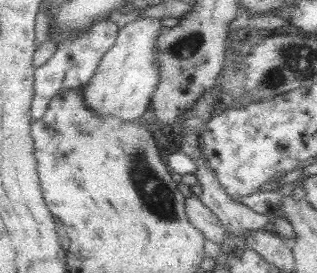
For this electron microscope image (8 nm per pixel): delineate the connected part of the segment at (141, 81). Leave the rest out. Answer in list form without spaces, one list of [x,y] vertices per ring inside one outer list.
[[[138,17],[121,29],[116,46],[103,58],[101,69],[86,86],[87,104],[98,114],[115,114],[124,120],[139,120],[148,112],[163,79],[159,36],[165,28],[162,19]]]

